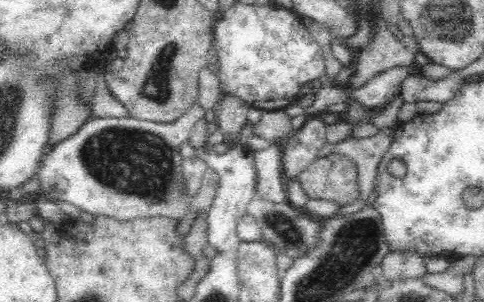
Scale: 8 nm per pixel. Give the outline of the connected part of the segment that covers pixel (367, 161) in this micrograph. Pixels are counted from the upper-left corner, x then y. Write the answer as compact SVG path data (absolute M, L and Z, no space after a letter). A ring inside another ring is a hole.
M382 128L374 136L352 137L335 146L323 146L317 150L315 159L326 156L328 151L344 151L346 155L356 158L358 171L360 171L360 185L362 194L360 198L367 201L371 192L375 189L375 180L378 174L382 157L388 152L393 141L393 129Z

